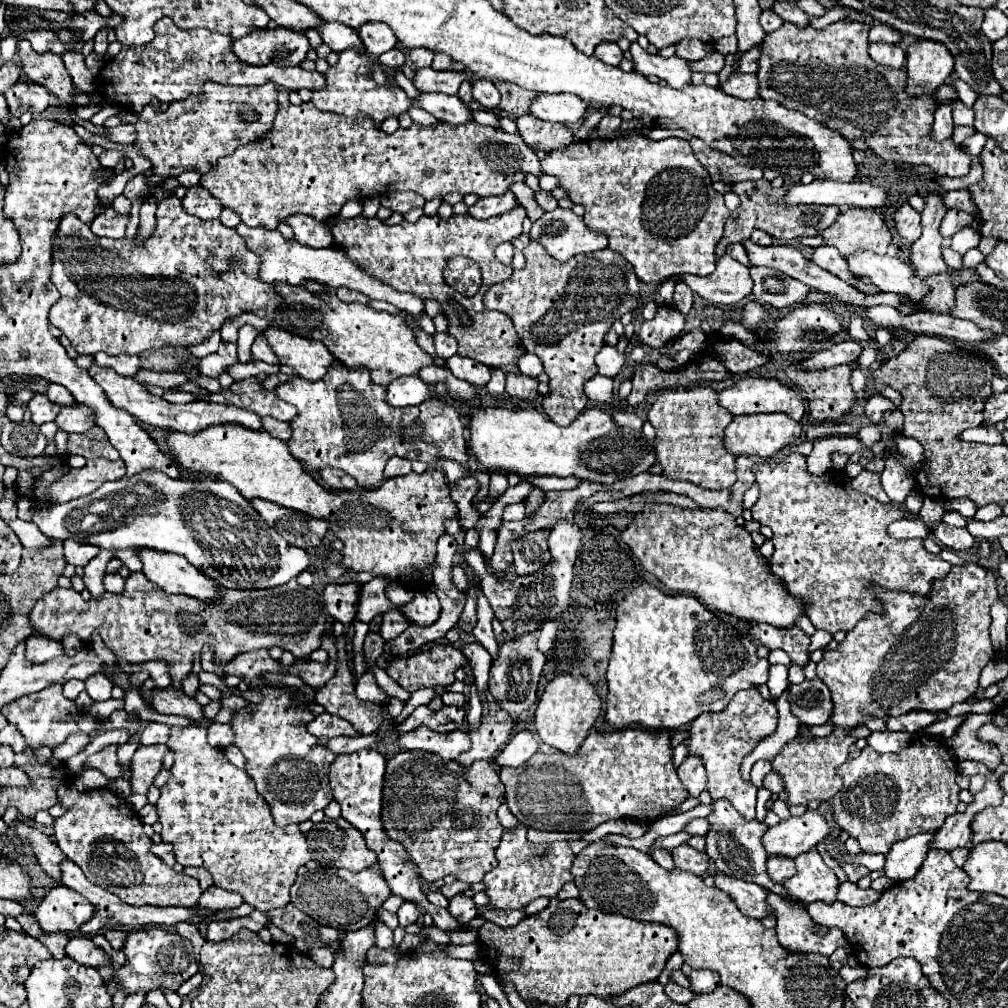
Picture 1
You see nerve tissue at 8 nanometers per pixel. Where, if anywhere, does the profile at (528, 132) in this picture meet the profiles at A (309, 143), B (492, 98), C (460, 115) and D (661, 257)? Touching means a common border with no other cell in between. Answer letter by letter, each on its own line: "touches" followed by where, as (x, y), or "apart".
A: touches (527, 144)
B: apart
C: apart
D: touches (560, 148)

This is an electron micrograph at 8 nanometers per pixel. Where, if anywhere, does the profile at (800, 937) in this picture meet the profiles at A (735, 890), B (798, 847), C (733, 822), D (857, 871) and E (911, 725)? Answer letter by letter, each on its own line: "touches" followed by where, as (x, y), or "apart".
A: touches (768, 904)
B: apart
C: touches (782, 897)
D: apart
E: apart

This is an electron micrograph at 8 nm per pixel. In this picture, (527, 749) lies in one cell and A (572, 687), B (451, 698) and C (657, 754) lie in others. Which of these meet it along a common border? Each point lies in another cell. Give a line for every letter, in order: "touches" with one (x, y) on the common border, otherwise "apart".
A: touches (537, 735)
B: apart
C: touches (520, 765)

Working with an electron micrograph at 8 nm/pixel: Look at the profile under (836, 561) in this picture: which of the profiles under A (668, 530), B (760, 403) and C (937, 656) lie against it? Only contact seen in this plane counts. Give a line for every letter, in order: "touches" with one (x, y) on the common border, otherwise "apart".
A: touches (788, 589)
B: apart
C: touches (893, 590)

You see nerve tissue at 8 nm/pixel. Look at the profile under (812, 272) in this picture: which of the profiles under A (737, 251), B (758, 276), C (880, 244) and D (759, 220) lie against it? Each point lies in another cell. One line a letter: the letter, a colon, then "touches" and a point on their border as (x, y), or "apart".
A: touches (747, 253)
B: touches (783, 273)
C: apart
D: touches (784, 244)

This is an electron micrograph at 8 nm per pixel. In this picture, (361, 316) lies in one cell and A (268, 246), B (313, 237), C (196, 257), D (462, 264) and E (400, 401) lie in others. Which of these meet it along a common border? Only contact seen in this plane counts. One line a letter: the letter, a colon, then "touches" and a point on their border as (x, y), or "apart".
A: touches (288, 283)
B: apart
C: touches (280, 301)
D: apart
E: touches (400, 377)

